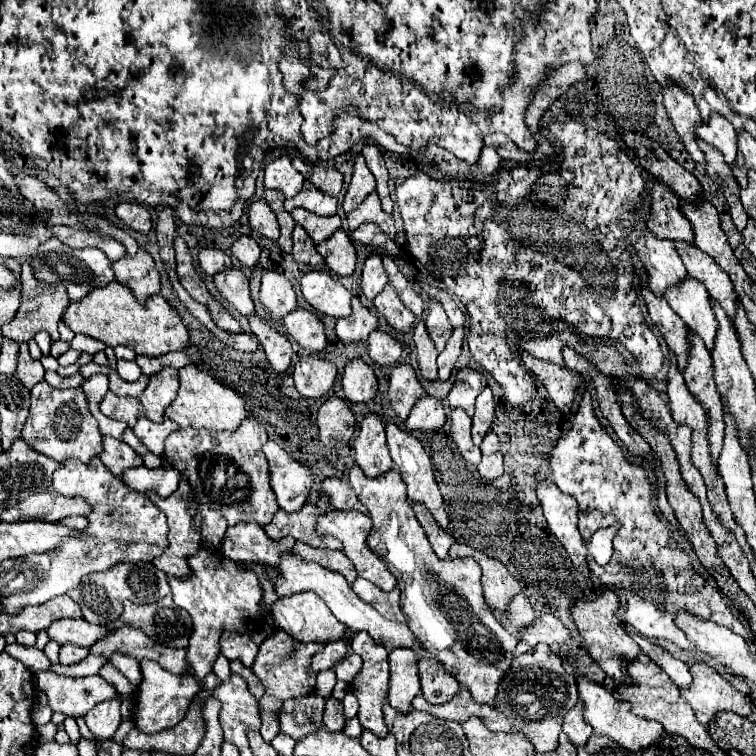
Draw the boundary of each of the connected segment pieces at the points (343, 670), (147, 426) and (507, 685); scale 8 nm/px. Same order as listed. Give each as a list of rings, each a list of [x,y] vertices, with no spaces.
[[[352,652],[352,654],[348,654],[334,670],[336,670],[338,680],[350,684],[350,682],[354,680],[354,676],[360,672],[360,668],[362,668],[362,660],[360,660],[360,656],[356,656],[356,654]]]
[[[140,418],[132,430],[134,430],[134,434],[140,438],[140,442],[142,442],[150,452],[162,454],[162,452],[164,452],[164,442],[166,442],[166,438],[168,438],[172,432],[180,430],[180,426],[178,426],[174,420],[170,420],[170,418],[166,418],[162,424],[150,422],[148,418]]]
[[[538,644],[536,648],[516,656],[510,664],[504,680],[500,682],[496,708],[492,710],[488,706],[488,720],[484,720],[484,724],[490,730],[522,732],[538,752],[548,752],[556,748],[558,734],[562,732],[562,720],[576,702],[578,688],[574,676],[564,670],[560,658],[548,644]]]

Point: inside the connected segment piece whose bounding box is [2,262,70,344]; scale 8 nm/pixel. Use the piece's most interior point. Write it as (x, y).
(42, 305)

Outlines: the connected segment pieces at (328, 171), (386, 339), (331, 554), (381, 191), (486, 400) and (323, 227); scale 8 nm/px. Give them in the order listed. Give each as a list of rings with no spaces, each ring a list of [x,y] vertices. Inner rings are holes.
[[[300,156],[292,158],[294,168],[312,184],[316,184],[316,188],[320,188],[322,192],[330,194],[330,196],[338,196],[344,184],[342,174],[336,168],[324,168],[324,166],[316,166],[310,162],[304,162]]]
[[[374,330],[372,336],[368,336],[368,352],[374,362],[380,366],[396,364],[400,354],[404,350],[404,344],[398,342],[394,336],[390,336],[386,330]]]
[[[296,542],[294,544],[294,552],[300,554],[304,560],[310,560],[310,562],[318,562],[320,566],[332,570],[332,572],[340,572],[350,584],[354,584],[356,580],[356,568],[354,564],[344,556],[344,552],[340,550],[318,550],[318,548],[312,548],[312,546],[306,546],[302,542]]]
[[[364,144],[362,154],[366,158],[368,168],[372,170],[374,178],[376,178],[376,192],[382,200],[382,210],[390,214],[392,212],[392,200],[390,200],[390,194],[388,194],[388,170],[386,170],[384,156],[378,150],[378,146],[374,146],[374,144]]]
[[[486,386],[476,400],[476,414],[472,418],[472,440],[476,446],[482,442],[482,438],[490,430],[490,424],[494,420],[494,406],[496,404],[492,398],[492,390]]]
[[[296,208],[290,214],[296,220],[296,224],[304,226],[304,230],[310,234],[314,244],[320,244],[322,240],[332,236],[332,232],[336,232],[340,228],[340,224],[342,224],[338,214],[336,216],[316,216],[316,214],[306,212],[302,208]]]

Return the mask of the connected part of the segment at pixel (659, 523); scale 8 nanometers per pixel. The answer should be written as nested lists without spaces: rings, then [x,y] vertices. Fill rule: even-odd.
[[[584,392],[572,428],[558,438],[548,460],[556,486],[562,492],[578,498],[578,530],[584,540],[590,540],[590,536],[600,528],[620,524],[613,539],[612,560],[600,566],[592,557],[587,558],[590,579],[594,581],[594,586],[596,584],[598,592],[602,584],[603,589],[620,590],[626,596],[628,622],[644,638],[668,640],[678,644],[682,650],[698,652],[698,648],[688,644],[688,636],[684,636],[684,632],[680,632],[672,620],[680,608],[686,608],[686,612],[692,612],[692,616],[728,626],[736,634],[750,638],[748,620],[740,618],[742,614],[730,604],[730,600],[692,568],[690,556],[680,548],[666,520],[658,514],[648,470],[642,464],[630,462],[622,446],[610,438],[594,414],[590,392]]]

